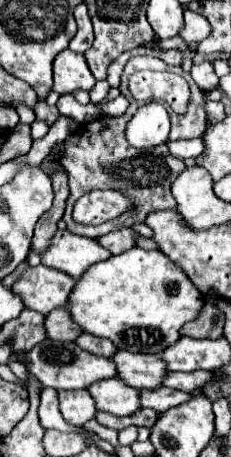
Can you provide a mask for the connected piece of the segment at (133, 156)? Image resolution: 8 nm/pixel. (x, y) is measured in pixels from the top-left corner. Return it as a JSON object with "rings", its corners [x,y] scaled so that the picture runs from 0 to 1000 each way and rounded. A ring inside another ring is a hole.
{"rings":[[[567,136],[541,144],[532,166],[524,166],[524,206],[550,210],[558,241],[515,254],[515,258],[420,258],[385,271],[368,271],[368,280],[351,276],[351,284],[333,284],[325,293],[307,293],[264,319],[247,319],[229,328],[229,341],[273,328],[281,346],[273,346],[273,363],[290,363],[299,376],[299,411],[307,411],[307,429],[290,438],[290,455],[281,455],[281,490],[299,499],[299,508],[342,512],[342,516],[385,516],[385,521],[429,521],[481,503],[515,503],[515,499],[550,499],[584,486],[619,486],[636,477],[645,464],[671,460],[749,460],[758,455],[758,438],[740,429],[740,398],[775,385],[775,376],[801,368],[801,354],[775,346],[749,346],[732,337],[723,315],[688,315],[671,324],[645,328],[602,328],[602,324],[567,324],[567,315],[541,302],[541,276],[550,267],[576,258],[576,249],[619,232],[610,223],[593,223],[558,201],[550,201],[550,175],[576,162],[567,153]],[[394,416],[506,416],[532,420],[558,438],[567,438],[567,455],[550,460],[550,468],[506,473],[498,481],[463,481],[429,495],[377,495],[377,490],[342,490],[316,481],[307,464],[316,464],[316,446],[377,420]]]}

